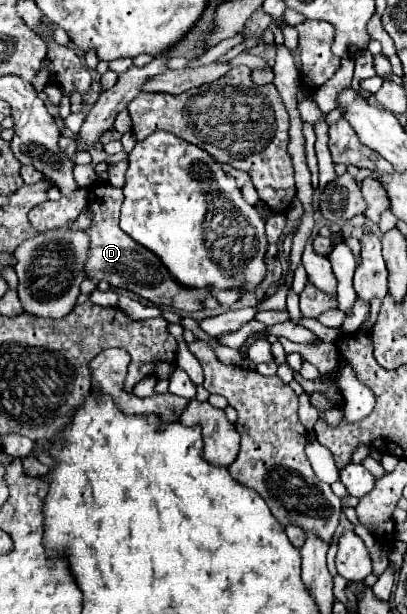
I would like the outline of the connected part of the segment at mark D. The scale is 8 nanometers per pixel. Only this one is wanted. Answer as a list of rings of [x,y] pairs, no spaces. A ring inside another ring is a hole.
[[[107,183],[95,187],[89,197],[89,209],[93,213],[93,225],[87,229],[91,237],[91,251],[89,251],[89,263],[85,265],[87,277],[93,281],[109,281],[113,287],[121,287],[127,291],[133,291],[135,295],[151,301],[153,305],[173,307],[179,311],[195,313],[201,311],[201,299],[209,295],[211,291],[185,291],[185,287],[177,287],[173,283],[173,277],[165,267],[161,267],[161,261],[151,253],[145,251],[139,243],[133,243],[129,235],[125,235],[119,227],[119,209],[123,203],[123,191],[109,187]]]

